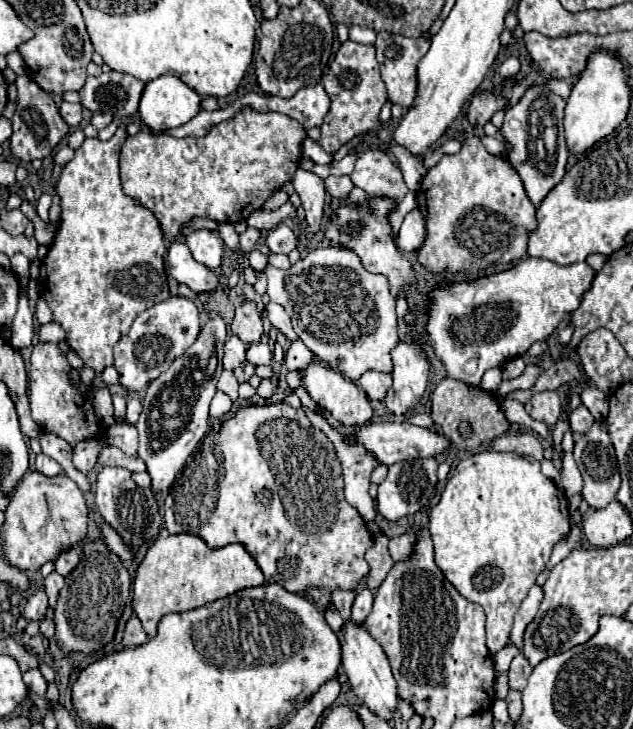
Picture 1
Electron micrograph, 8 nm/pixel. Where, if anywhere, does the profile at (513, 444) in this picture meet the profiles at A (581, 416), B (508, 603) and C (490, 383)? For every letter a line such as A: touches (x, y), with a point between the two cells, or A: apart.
A: apart
B: touches (515, 453)
C: apart

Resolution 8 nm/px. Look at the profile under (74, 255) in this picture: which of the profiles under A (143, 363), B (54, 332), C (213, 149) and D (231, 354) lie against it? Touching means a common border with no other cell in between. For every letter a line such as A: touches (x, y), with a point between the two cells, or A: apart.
A: touches (132, 323)
B: touches (62, 327)
C: touches (130, 196)
D: apart

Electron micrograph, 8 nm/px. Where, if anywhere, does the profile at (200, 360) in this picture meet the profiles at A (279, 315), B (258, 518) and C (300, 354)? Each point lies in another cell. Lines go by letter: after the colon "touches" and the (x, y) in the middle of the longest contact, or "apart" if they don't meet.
A: apart
B: touches (178, 475)
C: apart

